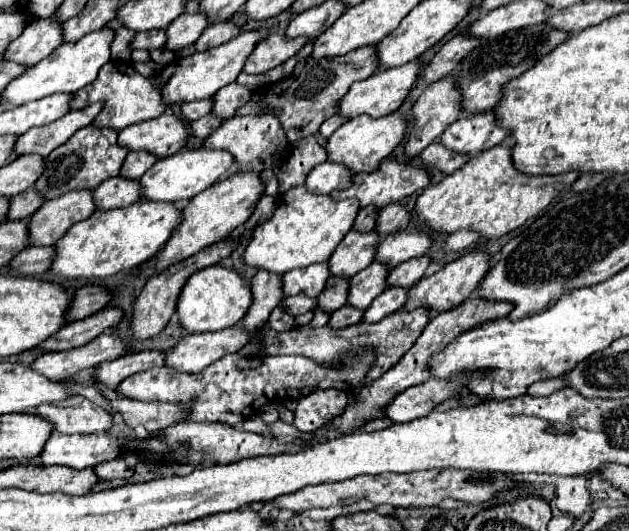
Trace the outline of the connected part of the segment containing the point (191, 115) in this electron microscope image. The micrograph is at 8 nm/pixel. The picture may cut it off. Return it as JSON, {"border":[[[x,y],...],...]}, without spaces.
{"border":[[[205,98],[205,102],[185,102],[181,106],[181,112],[187,122],[193,122],[193,120],[209,114],[211,108],[213,108],[213,98]]]}

